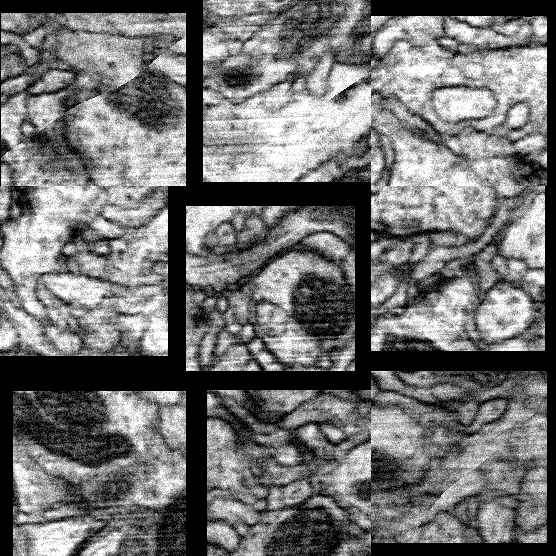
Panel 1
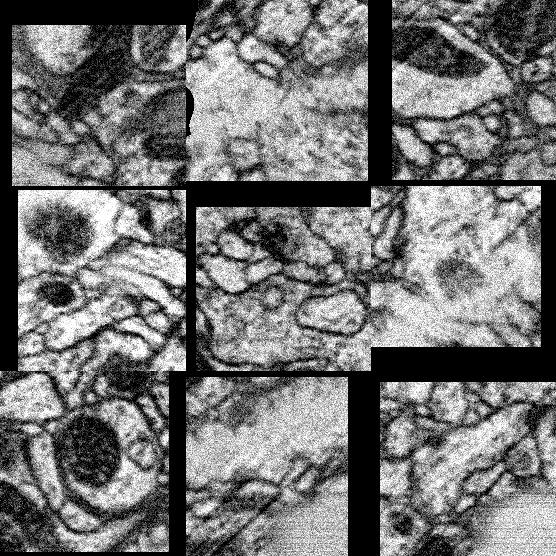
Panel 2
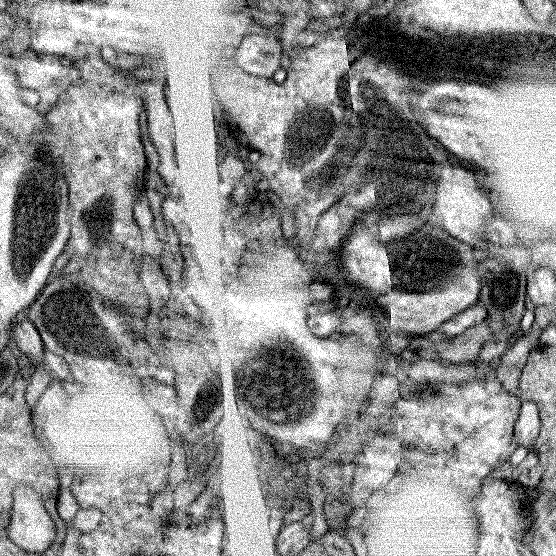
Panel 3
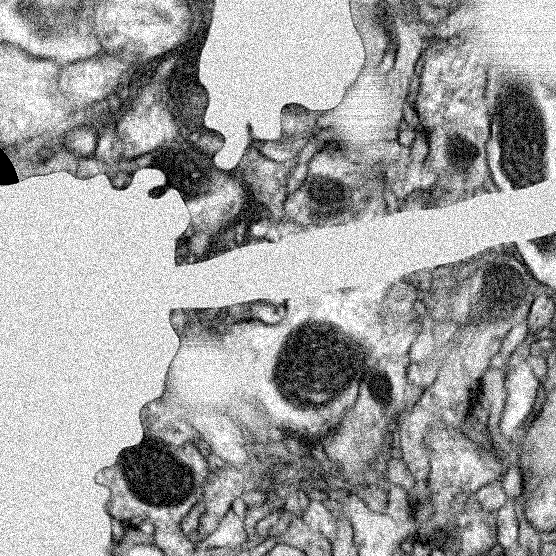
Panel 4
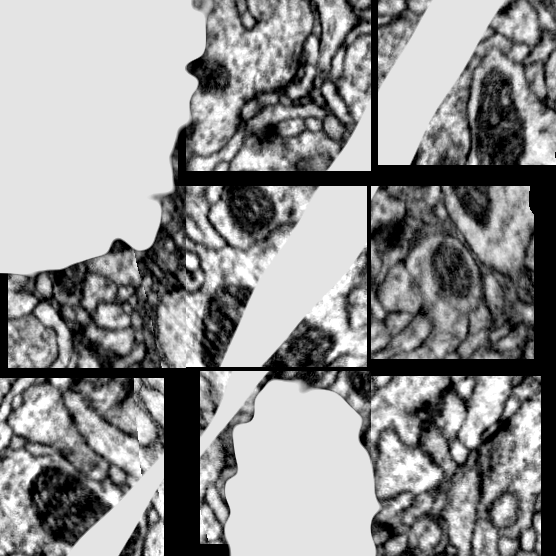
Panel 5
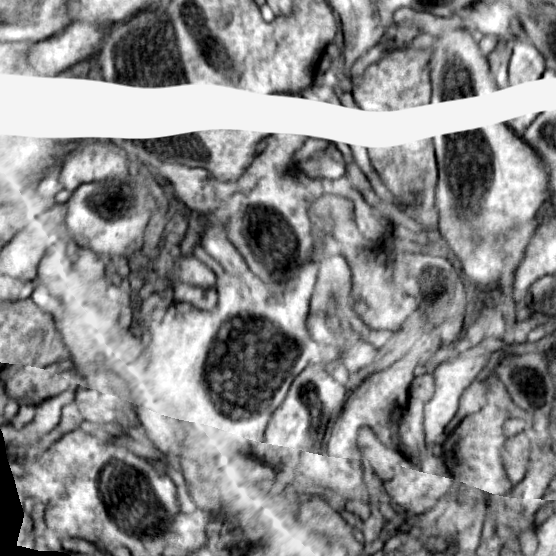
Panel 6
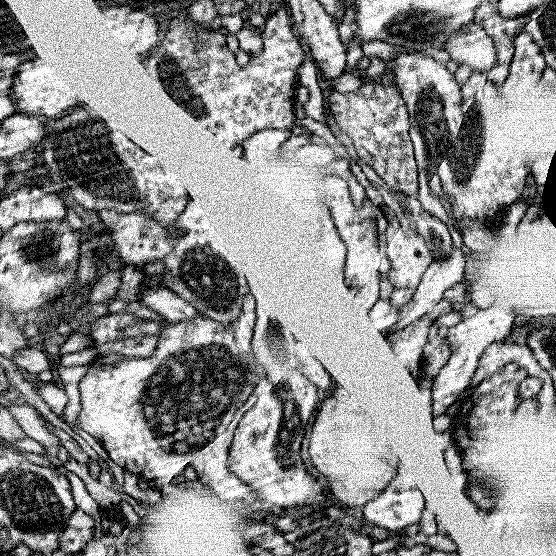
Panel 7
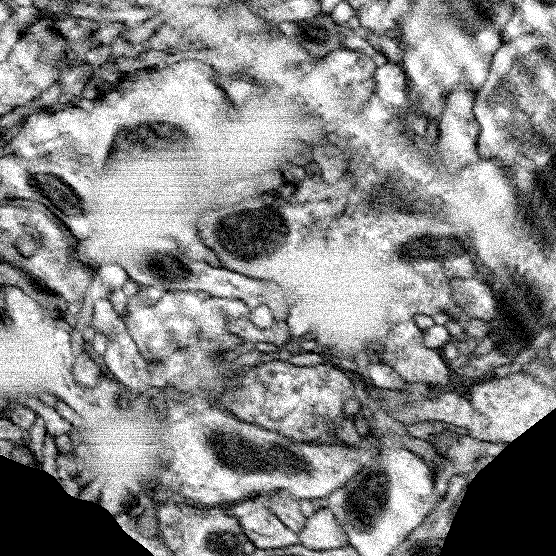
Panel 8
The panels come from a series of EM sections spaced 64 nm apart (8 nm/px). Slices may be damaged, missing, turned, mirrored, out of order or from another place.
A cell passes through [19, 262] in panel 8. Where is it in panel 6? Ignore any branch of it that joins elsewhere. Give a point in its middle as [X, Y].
[377, 404]

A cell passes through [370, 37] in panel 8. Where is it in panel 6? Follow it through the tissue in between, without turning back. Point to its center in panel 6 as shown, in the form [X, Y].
[48, 188]

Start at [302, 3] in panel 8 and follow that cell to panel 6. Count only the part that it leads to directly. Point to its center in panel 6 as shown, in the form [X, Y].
[89, 343]

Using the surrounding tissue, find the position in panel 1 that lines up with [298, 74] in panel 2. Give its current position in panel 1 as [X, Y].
[484, 263]

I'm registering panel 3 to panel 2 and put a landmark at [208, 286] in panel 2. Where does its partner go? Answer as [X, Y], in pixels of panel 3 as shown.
[32, 390]

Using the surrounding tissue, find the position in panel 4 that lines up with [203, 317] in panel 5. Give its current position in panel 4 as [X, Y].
[280, 347]

